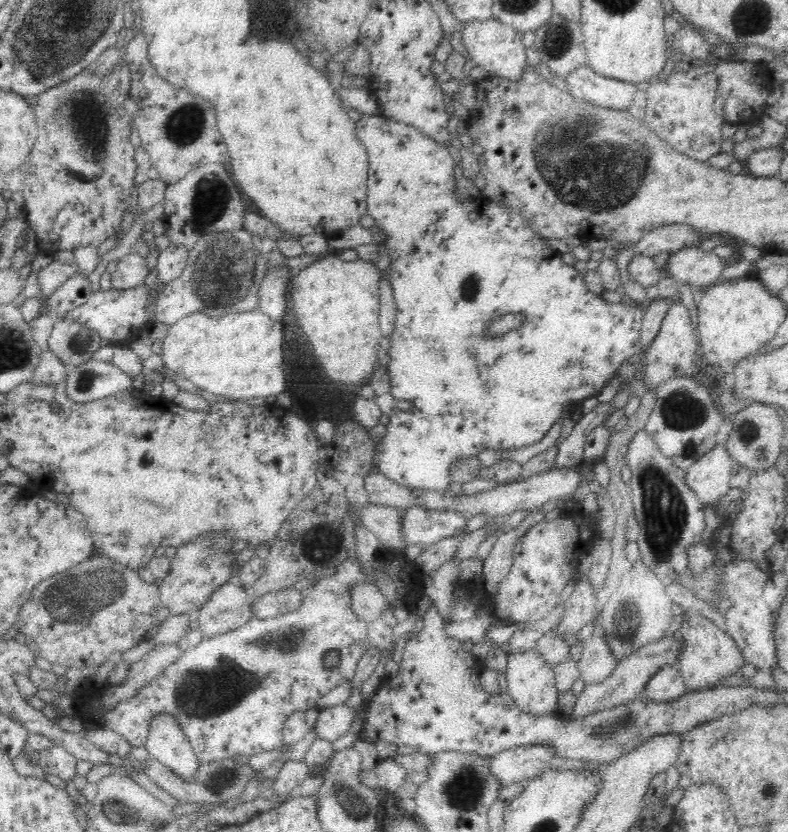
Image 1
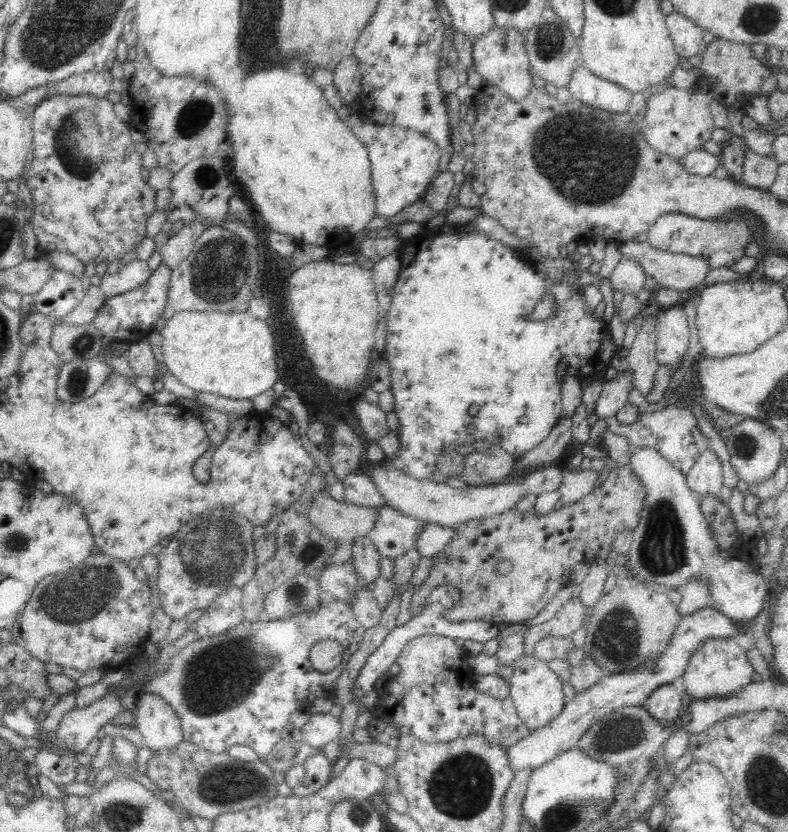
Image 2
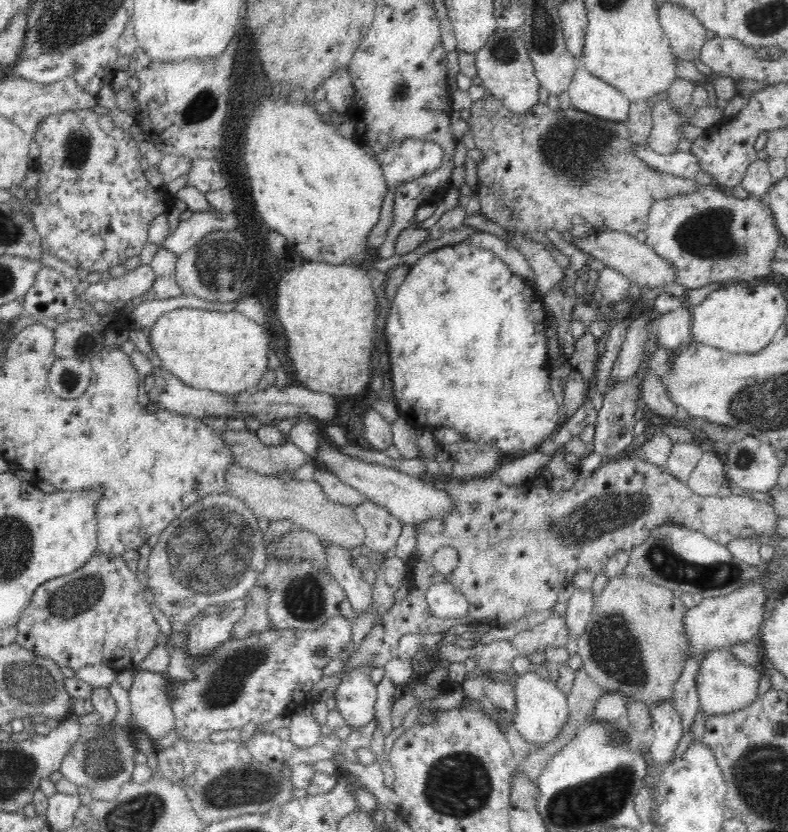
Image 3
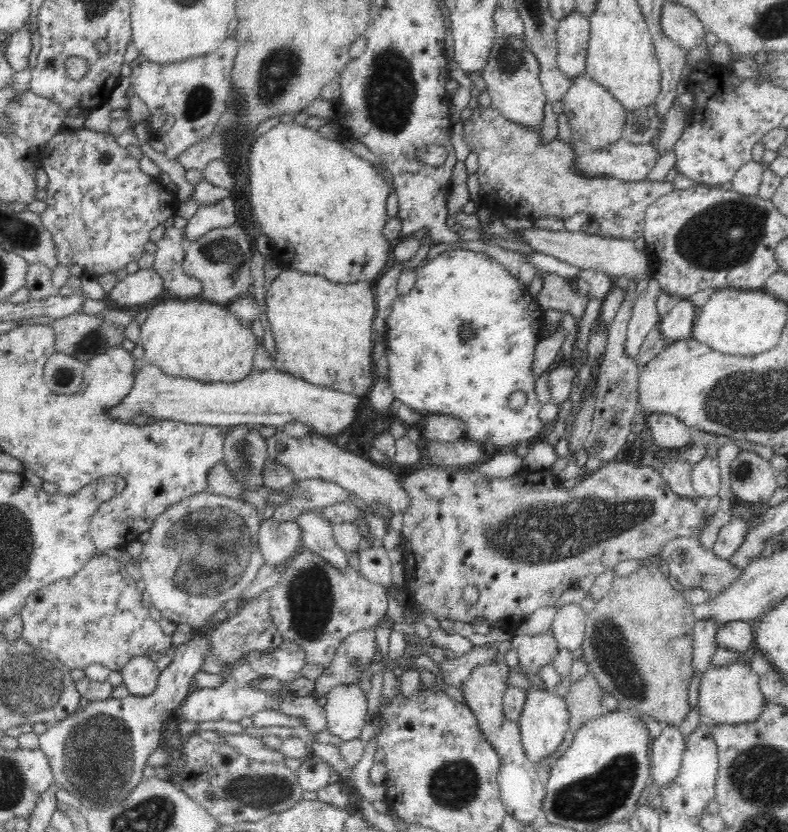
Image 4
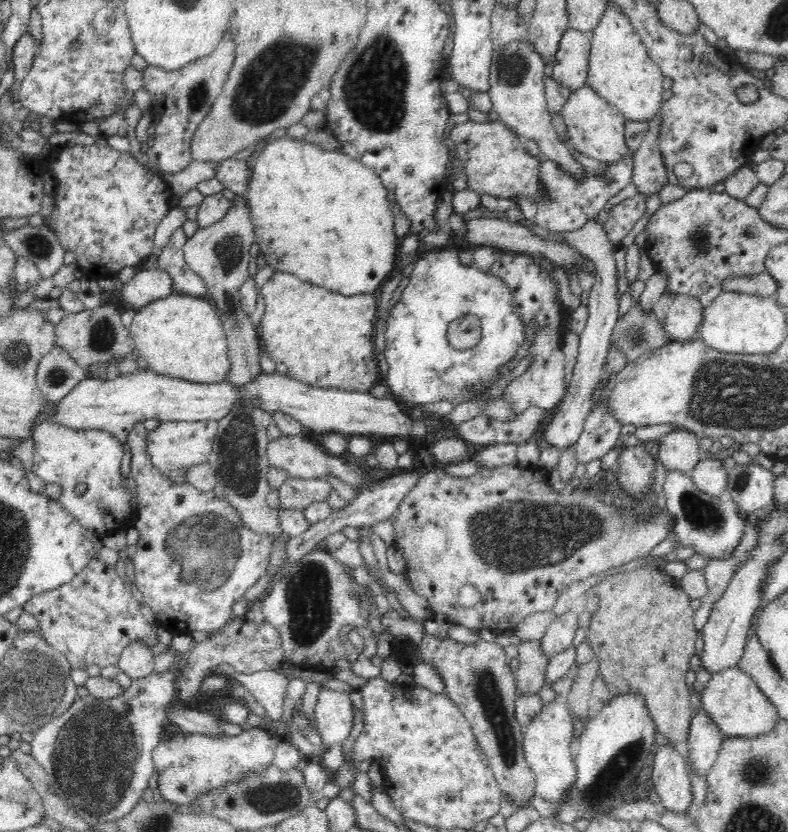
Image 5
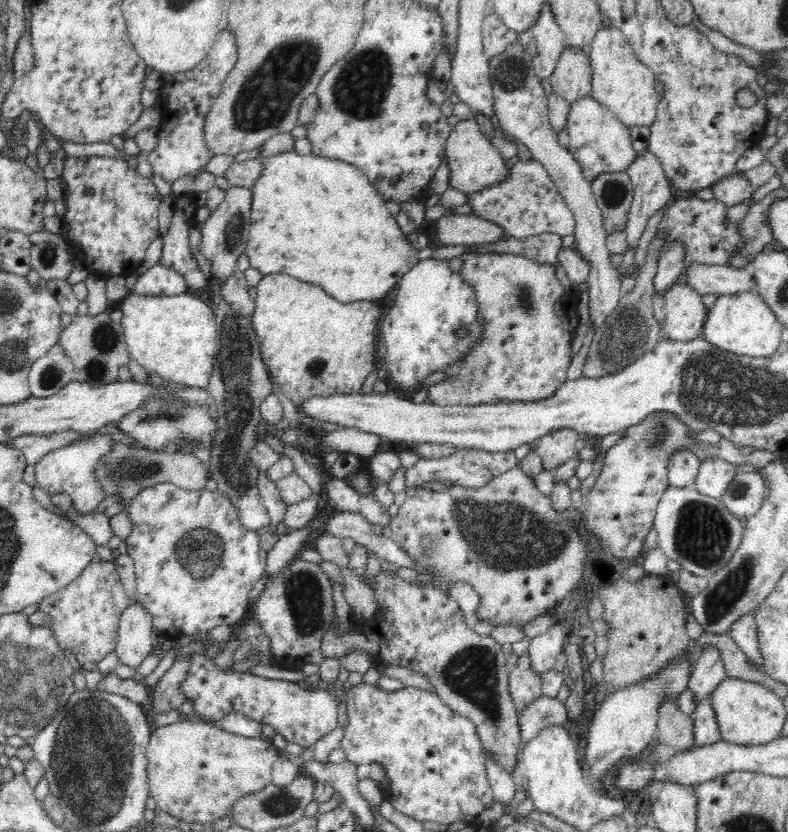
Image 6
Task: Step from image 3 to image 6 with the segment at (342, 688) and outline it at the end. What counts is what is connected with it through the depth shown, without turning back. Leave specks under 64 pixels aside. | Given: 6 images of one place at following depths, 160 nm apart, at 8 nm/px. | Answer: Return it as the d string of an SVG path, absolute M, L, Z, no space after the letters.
M188 656L191 668L186 681L181 685L185 701L192 701L194 712L206 722L218 724L230 713L240 713L256 720L261 725L270 725L287 741L296 743L305 750L315 746L338 726L339 701L331 689L303 690L298 683L266 679L250 675L250 672L227 672L215 666L212 657Z

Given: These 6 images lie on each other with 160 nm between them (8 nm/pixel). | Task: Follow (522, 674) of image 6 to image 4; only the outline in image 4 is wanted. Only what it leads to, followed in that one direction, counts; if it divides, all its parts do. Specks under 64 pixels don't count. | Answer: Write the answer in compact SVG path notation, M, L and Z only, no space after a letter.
M551 630L538 635L513 633L511 647L518 653L519 667L527 676L537 676L547 664L551 664L558 653L558 641Z

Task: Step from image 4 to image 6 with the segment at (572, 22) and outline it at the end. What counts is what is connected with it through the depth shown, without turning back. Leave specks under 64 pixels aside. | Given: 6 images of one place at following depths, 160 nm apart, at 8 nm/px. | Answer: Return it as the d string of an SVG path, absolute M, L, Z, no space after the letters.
M565 47L548 80L568 104L590 94L592 69L588 50Z

